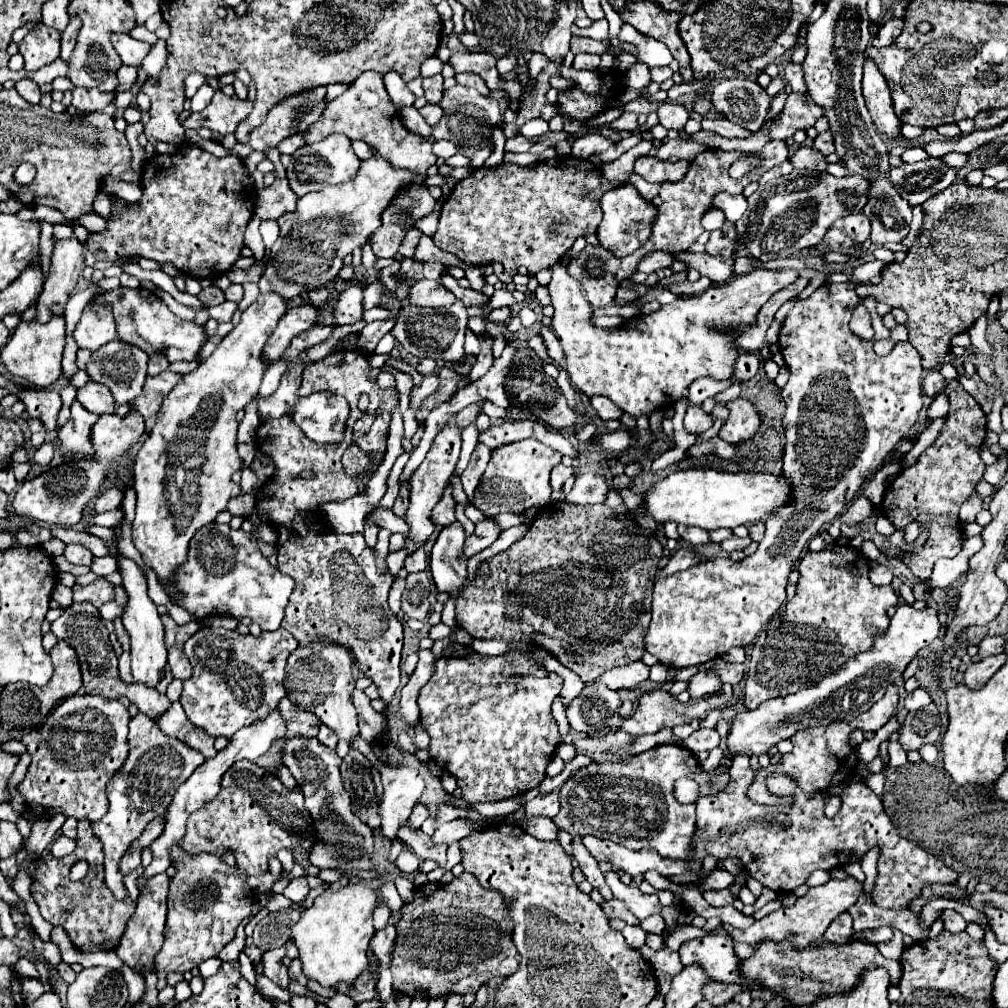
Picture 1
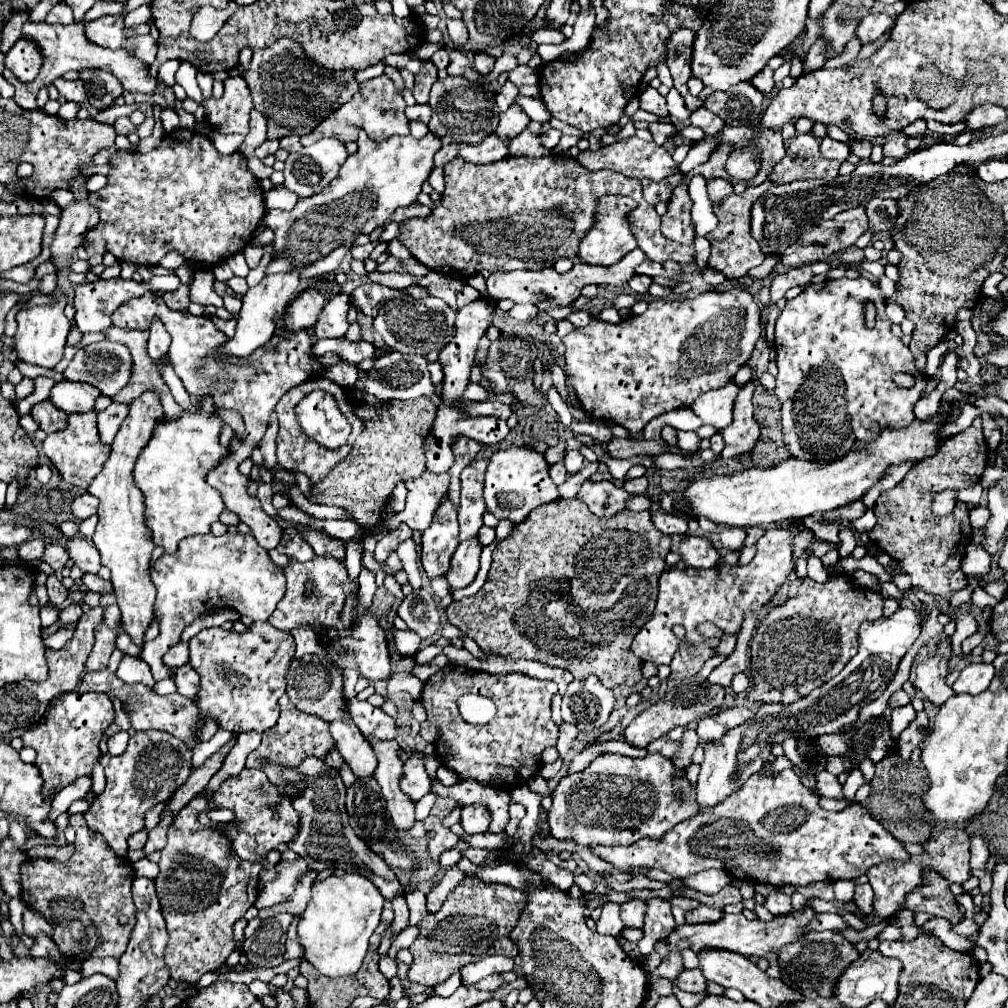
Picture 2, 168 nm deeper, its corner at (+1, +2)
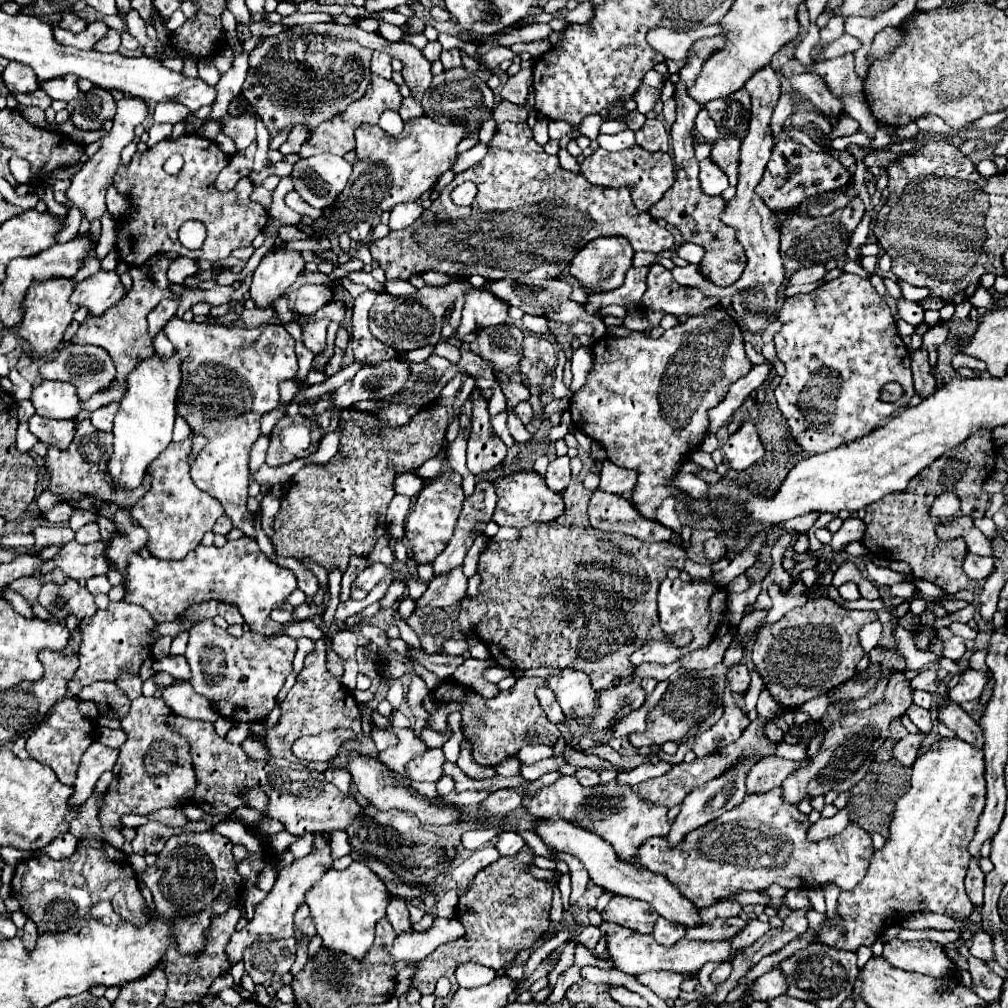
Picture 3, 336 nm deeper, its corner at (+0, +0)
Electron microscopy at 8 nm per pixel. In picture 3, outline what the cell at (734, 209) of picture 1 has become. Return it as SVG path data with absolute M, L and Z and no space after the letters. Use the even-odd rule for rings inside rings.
M706 158L700 162L700 184L704 194L720 196L728 188L728 176L710 158Z

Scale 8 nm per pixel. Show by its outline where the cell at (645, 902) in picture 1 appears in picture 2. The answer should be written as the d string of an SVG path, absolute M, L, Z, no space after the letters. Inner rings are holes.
M663 898L647 900L645 926L643 926L645 936L637 944L641 950L641 956L647 956L647 952L653 950L653 944L663 936L669 936L673 930L675 930L675 920L671 916L671 904Z

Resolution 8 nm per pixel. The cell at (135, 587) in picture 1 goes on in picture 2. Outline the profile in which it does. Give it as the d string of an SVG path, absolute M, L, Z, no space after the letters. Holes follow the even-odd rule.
M145 392L135 398L129 406L129 416L125 418L115 442L111 444L111 456L105 462L103 470L93 478L89 492L101 500L99 504L99 524L93 534L95 548L101 554L101 564L111 570L111 582L115 588L117 604L121 608L121 626L131 636L137 646L145 644L145 632L155 620L155 586L151 584L151 532L145 526L143 518L143 494L135 486L133 468L139 452L147 446L153 426L163 418L163 406L157 394Z

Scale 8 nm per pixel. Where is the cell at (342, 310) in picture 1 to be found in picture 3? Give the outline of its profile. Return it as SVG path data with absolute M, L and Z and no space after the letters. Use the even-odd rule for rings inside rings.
M328 320L304 324L304 328L302 328L302 344L310 352L318 354L318 352L322 352L326 348L326 328L328 328L328 324L330 324Z

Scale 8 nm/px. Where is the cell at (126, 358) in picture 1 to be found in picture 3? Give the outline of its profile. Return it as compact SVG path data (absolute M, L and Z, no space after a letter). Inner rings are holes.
M68 344L56 352L56 356L40 366L40 376L44 380L62 380L76 386L76 394L80 394L80 400L88 400L92 394L104 390L114 380L114 364L104 348L98 346L78 346Z

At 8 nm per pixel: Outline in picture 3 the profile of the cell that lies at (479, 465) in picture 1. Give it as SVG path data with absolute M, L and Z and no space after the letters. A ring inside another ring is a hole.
M478 482L474 494L464 500L464 508L458 516L450 542L432 562L434 576L444 576L462 564L472 542L484 532L486 524L492 520L494 508L496 508L494 484Z

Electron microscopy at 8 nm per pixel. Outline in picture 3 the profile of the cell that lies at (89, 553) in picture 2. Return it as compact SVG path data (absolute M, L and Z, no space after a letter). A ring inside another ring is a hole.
M76 540L68 542L60 548L60 552L44 564L40 574L50 574L54 568L60 568L68 578L88 580L98 574L108 572L108 564L104 558L104 542L94 544L78 544Z

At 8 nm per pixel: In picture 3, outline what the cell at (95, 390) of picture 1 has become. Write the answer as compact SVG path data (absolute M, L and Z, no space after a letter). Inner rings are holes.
M44 380L30 394L30 402L38 416L68 420L76 418L80 412L80 400L76 396L76 388L68 382L50 382Z

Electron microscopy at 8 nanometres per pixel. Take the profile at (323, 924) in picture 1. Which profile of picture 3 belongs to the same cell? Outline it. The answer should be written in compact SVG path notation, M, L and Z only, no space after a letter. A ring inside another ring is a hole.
M352 862L344 870L328 870L306 894L306 904L326 948L362 958L374 942L376 922L386 916L388 896L390 892L378 874L374 874L364 862Z

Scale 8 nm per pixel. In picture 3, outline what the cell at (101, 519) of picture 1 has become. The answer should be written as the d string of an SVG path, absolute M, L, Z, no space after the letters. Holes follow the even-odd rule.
M96 522L86 524L86 526L82 526L82 528L76 532L76 542L78 542L78 544L98 542L98 540L100 540L100 530L98 530L98 524L96 524Z

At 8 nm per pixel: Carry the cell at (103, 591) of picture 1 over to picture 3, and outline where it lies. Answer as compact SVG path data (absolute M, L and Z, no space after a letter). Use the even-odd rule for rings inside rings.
M68 578L60 586L56 582L44 584L40 590L38 602L56 620L66 620L68 614L74 614L78 620L82 620L82 618L96 614L96 610L98 610L94 604L94 596L72 578Z

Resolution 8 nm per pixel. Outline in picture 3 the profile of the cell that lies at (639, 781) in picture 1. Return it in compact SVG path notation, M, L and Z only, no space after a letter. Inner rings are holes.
M560 776L554 784L540 788L536 794L524 796L522 808L526 808L526 812L536 818L558 816L588 832L598 834L602 840L612 844L620 860L630 860L640 848L640 842L652 836L666 836L672 826L672 822L666 818L666 808L642 802L630 786L618 786L616 780L606 786L584 788L574 776Z

